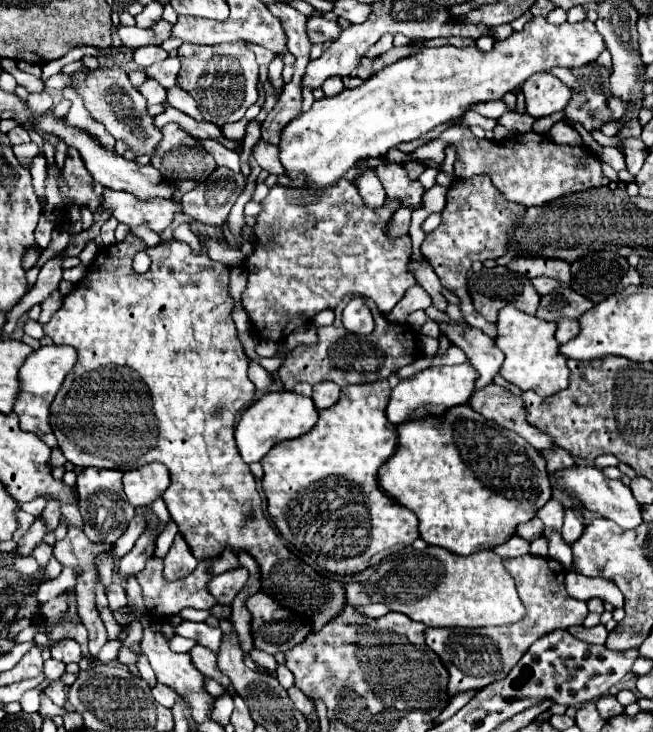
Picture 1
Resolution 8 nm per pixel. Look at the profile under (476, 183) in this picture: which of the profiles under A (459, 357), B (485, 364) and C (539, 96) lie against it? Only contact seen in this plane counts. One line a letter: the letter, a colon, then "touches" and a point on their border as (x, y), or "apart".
A: apart
B: touches (480, 329)
C: apart

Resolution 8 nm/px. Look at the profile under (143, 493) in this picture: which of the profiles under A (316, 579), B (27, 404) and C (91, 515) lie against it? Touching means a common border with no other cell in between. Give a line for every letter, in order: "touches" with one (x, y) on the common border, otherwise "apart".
A: touches (160, 463)
B: apart
C: touches (123, 492)

